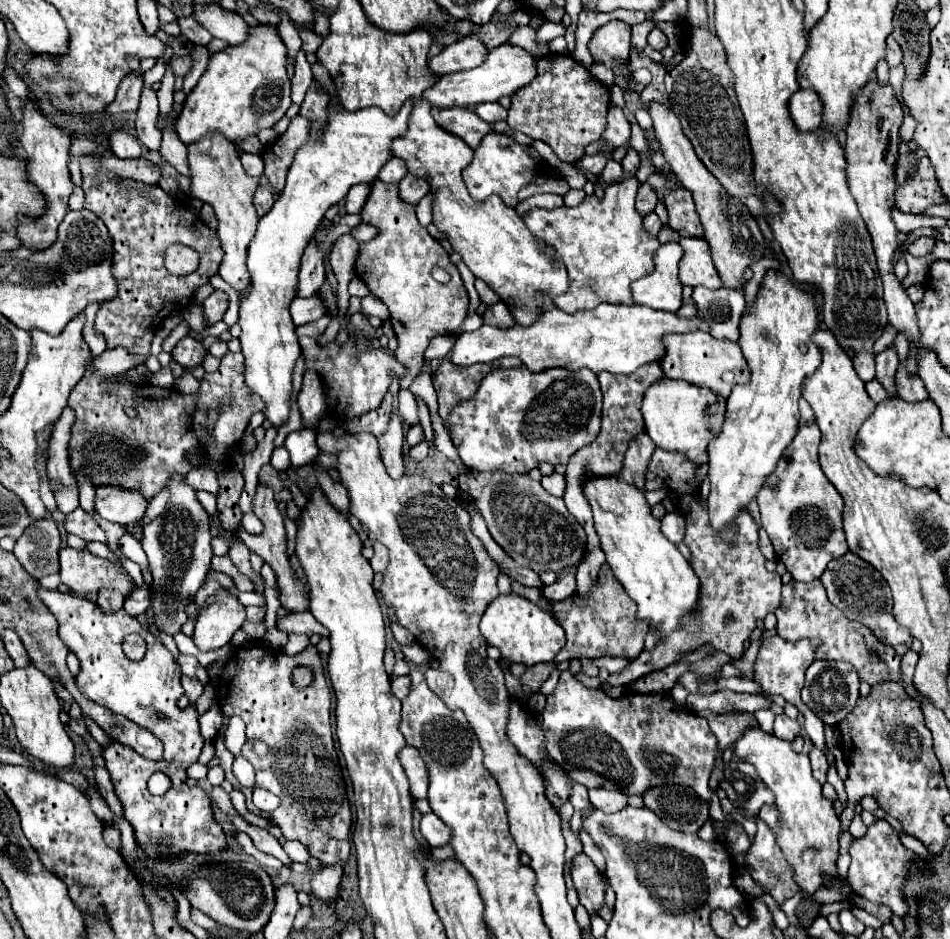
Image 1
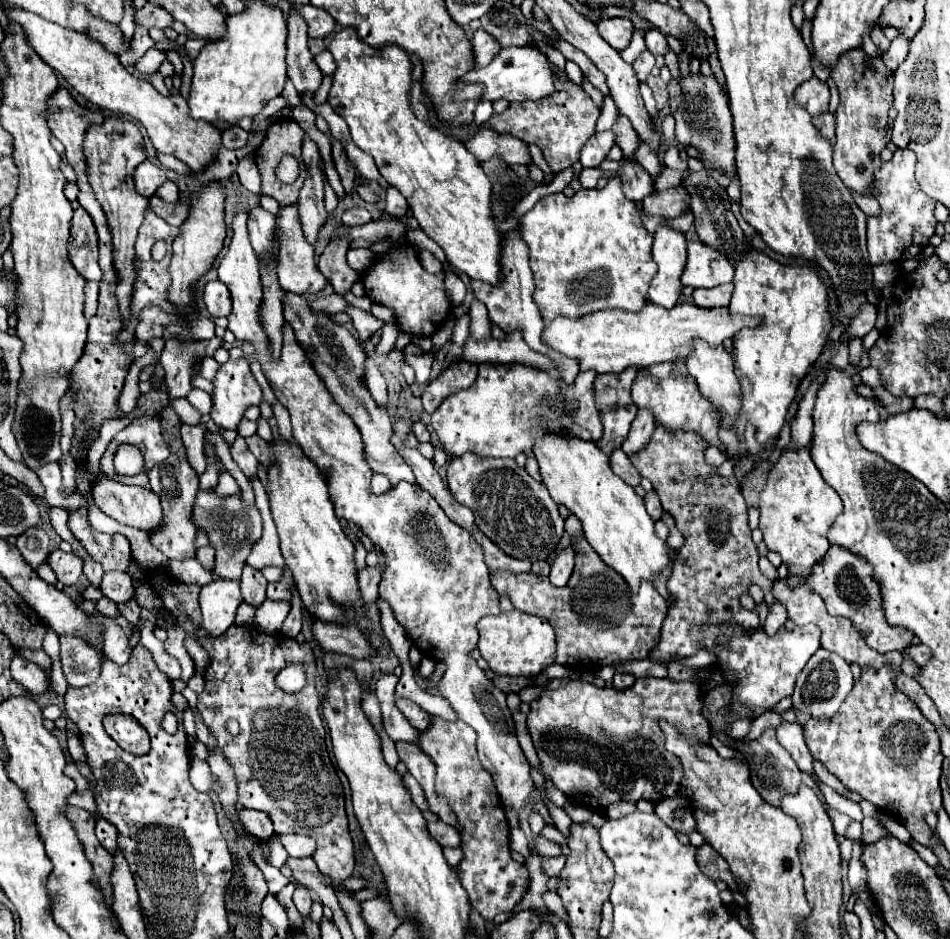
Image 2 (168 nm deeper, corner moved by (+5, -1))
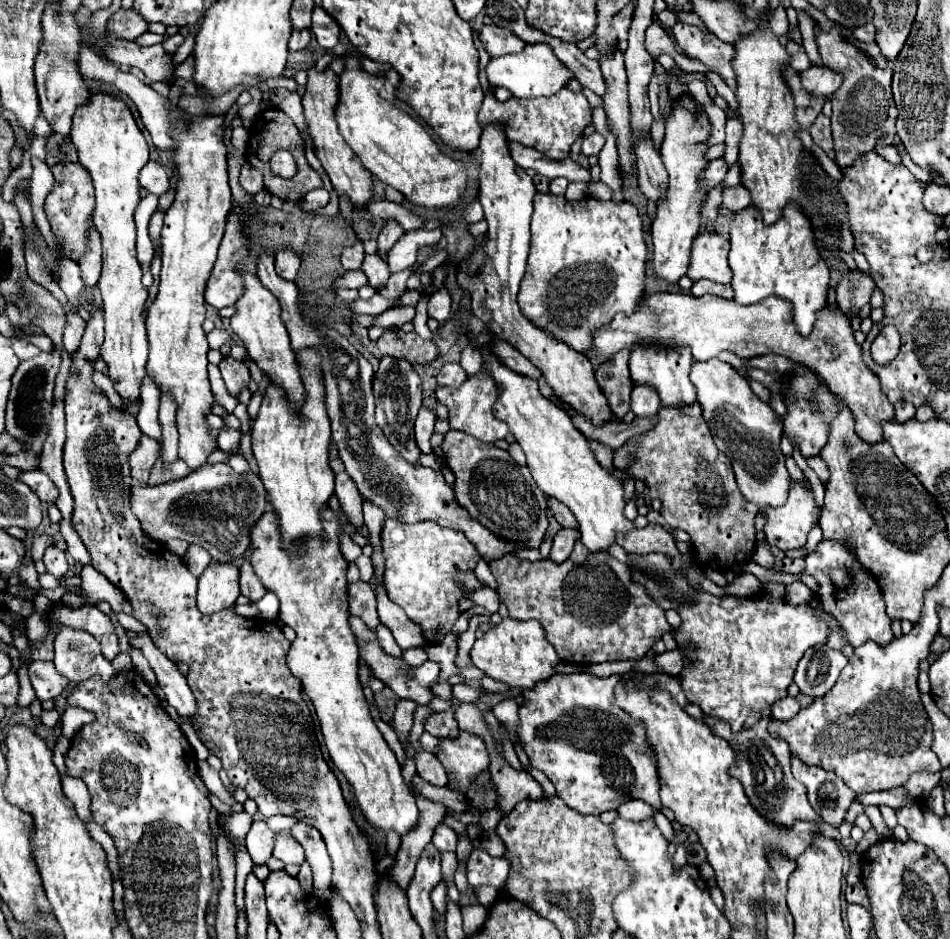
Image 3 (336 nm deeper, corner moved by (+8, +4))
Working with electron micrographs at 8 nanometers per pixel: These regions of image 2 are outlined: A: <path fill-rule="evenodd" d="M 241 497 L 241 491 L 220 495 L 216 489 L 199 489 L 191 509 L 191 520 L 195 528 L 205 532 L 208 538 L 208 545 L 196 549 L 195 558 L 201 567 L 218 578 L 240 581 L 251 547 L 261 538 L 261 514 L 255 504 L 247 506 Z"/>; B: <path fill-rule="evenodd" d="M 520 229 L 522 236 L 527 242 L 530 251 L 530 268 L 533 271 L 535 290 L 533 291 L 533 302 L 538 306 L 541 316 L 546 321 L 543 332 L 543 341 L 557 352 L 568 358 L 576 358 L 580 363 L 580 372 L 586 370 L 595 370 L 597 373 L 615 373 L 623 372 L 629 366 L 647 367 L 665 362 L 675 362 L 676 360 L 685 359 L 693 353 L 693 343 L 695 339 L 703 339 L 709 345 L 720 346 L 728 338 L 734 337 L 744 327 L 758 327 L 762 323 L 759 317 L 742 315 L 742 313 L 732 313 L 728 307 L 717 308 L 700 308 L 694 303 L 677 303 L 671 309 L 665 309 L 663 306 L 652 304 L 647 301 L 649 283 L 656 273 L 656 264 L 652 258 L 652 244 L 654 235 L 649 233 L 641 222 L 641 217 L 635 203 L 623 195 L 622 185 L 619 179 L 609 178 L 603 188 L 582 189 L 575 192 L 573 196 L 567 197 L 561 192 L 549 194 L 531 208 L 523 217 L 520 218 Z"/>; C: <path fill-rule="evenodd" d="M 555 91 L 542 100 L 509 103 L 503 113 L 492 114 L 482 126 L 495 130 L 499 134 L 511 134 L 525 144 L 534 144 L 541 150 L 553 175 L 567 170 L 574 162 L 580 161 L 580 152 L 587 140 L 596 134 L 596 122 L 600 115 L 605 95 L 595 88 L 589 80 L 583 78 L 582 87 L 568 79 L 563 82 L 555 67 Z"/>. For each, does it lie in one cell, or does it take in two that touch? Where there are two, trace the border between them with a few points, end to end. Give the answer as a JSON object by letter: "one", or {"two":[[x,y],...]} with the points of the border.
{"A":{"two":[[208,545],[214,550],[214,572]]},"B":{"two":[[647,301],[636,312],[607,308],[577,319],[559,315],[546,323]]},"C":{"two":[[582,86],[590,98],[599,109]]}}

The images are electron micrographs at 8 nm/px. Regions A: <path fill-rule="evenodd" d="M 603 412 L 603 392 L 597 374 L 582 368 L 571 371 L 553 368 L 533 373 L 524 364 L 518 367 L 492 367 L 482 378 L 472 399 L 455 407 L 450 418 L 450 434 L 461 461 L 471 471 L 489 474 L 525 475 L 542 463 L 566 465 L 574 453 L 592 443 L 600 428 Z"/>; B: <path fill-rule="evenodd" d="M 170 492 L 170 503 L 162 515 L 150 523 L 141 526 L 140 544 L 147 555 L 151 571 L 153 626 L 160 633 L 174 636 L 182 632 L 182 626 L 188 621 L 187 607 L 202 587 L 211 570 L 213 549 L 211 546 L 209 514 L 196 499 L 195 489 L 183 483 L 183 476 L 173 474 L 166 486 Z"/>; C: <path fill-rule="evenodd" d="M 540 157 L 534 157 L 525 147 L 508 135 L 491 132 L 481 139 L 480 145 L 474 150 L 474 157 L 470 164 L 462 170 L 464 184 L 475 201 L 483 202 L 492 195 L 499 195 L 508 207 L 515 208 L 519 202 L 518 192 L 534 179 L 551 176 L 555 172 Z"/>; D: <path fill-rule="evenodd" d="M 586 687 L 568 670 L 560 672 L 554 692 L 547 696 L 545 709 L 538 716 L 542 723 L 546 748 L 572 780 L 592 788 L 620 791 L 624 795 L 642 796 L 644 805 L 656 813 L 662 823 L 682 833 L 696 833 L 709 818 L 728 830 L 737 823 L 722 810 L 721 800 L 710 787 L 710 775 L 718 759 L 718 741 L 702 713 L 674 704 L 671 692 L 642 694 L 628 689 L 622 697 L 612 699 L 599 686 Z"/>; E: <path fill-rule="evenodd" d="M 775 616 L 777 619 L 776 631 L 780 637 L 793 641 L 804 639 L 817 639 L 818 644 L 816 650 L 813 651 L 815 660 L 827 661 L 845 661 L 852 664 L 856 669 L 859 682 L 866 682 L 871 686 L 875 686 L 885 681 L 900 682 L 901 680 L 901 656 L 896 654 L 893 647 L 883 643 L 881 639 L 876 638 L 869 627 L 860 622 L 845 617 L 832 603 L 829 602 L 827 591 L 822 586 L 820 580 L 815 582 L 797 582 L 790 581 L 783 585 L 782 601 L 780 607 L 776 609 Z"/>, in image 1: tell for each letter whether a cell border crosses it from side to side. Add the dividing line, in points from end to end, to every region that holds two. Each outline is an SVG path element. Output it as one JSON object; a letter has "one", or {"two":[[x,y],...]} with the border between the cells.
{"A":"one","B":"one","C":"one","D":{"two":[[640,795],[649,787],[656,785],[688,785],[708,804],[709,817]]},"E":"one"}

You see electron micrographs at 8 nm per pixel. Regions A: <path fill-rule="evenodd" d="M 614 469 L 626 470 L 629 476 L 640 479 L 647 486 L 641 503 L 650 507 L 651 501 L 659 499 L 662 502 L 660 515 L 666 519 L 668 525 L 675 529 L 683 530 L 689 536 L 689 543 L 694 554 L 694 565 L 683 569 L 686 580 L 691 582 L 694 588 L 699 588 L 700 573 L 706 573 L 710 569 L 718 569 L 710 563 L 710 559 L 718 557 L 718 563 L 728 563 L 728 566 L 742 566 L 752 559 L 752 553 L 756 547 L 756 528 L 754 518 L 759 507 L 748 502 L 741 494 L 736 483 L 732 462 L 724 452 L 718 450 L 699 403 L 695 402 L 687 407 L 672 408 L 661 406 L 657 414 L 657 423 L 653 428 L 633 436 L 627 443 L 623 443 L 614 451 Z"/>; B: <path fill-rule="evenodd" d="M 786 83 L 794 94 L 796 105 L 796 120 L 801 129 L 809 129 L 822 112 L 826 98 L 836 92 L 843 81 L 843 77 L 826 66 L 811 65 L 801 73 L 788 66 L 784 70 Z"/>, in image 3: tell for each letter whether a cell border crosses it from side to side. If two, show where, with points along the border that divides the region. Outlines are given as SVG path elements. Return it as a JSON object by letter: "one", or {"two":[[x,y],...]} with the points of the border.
{"A":"one","B":{"two":[[799,73],[800,83],[810,94],[825,98]]}}

